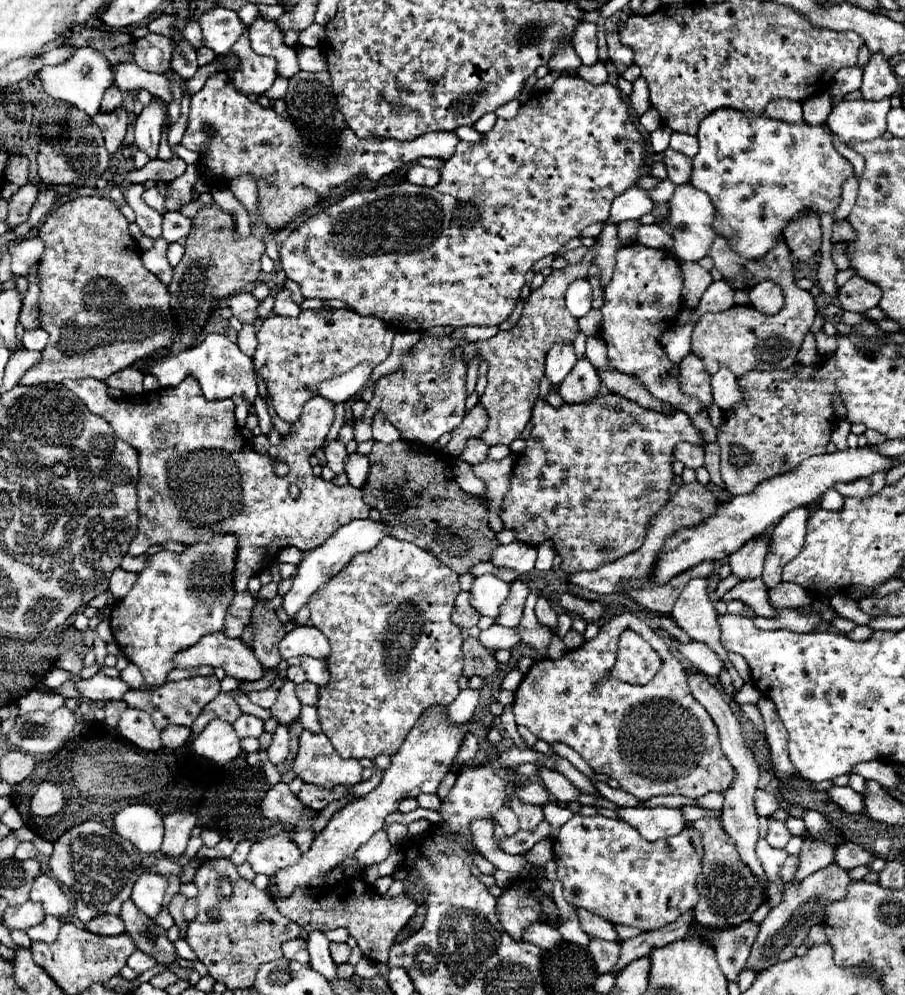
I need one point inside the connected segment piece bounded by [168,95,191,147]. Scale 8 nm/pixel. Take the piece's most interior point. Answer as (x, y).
(176, 132)

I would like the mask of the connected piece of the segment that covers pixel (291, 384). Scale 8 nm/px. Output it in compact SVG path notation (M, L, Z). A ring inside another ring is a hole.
M308 309L298 317L270 315L258 331L254 369L264 379L272 407L282 421L296 423L302 407L316 397L322 381L334 379L348 369L370 361L382 363L392 347L392 327L378 317L358 315L350 309Z

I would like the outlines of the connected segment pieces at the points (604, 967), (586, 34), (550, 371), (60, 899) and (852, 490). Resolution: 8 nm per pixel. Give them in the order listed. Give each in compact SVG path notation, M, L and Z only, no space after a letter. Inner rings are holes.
M590 937L590 945L588 945L598 973L610 973L618 961L620 955L620 943L616 941L604 941L604 939L596 939Z
M580 23L576 27L576 35L572 37L572 45L582 59L584 65L594 65L598 61L598 47L596 47L596 25L594 23Z
M568 345L552 347L552 351L548 351L548 357L546 357L546 377L550 385L558 387L564 381L564 377L572 371L574 365L576 365L574 347L568 347Z
M40 873L32 885L32 901L42 903L44 911L56 917L68 917L72 913L72 901L70 897L62 891L62 887L48 877L46 873Z
M874 475L872 479L860 479L860 483L846 483L844 487L836 487L844 497L856 497L856 499L868 499L876 495L886 485L884 475Z

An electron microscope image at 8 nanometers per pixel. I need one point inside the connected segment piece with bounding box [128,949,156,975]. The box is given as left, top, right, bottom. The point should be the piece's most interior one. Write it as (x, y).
(139, 962)

